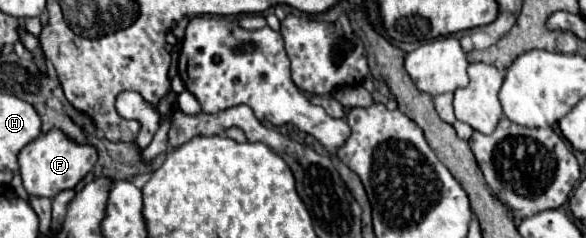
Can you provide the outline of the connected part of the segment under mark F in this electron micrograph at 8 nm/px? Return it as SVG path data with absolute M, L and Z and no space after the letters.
M53 128L47 134L41 134L33 142L29 142L19 152L19 166L21 166L21 178L27 194L31 196L47 196L53 198L61 190L75 188L83 176L95 166L97 162L97 150L91 144L77 144L73 142L65 132Z

